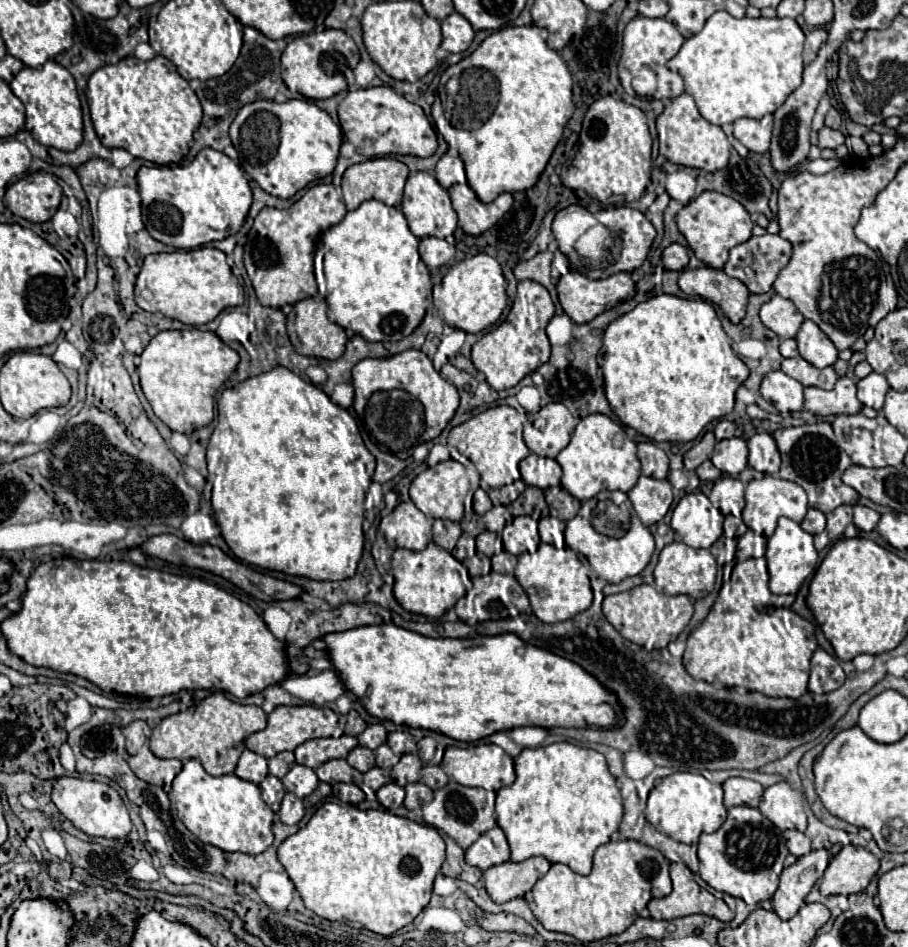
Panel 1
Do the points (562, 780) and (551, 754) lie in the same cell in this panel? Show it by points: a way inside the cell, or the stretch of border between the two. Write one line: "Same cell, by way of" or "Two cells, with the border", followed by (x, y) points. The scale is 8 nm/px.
Same cell, by way of (556, 766)

